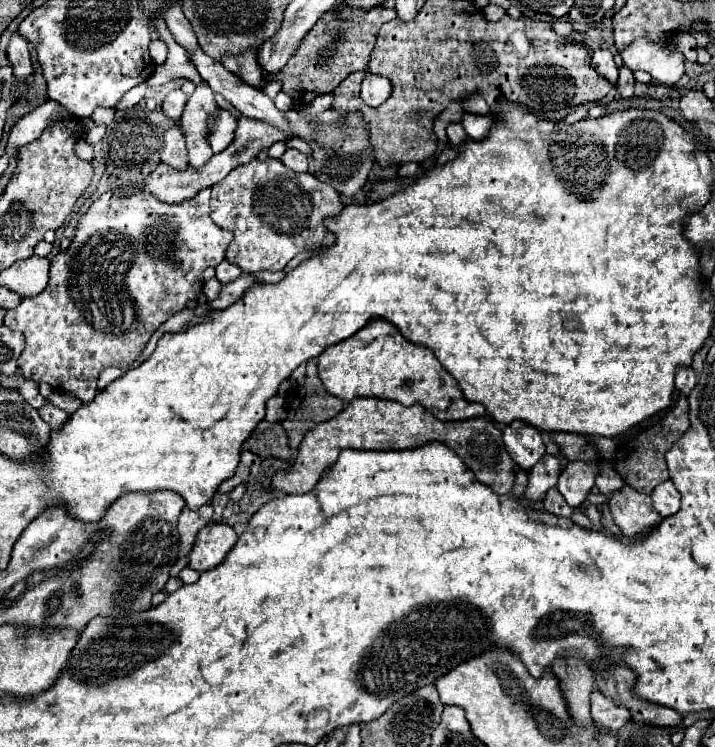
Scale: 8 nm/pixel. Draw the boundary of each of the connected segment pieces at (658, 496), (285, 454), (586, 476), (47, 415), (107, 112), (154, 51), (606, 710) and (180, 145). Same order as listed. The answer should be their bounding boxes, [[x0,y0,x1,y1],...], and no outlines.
[[651,480,681,518],[243,420,293,464],[557,462,599,508],[39,404,69,430],[91,108,115,126],[149,40,167,64],[591,690,631,730],[161,126,187,170]]

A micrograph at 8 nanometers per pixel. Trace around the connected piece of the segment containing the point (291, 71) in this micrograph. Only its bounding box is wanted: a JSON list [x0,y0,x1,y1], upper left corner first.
[267,6,395,104]

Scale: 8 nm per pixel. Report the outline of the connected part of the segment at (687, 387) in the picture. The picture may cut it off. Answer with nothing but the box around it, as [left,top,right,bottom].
[677,368,697,396]

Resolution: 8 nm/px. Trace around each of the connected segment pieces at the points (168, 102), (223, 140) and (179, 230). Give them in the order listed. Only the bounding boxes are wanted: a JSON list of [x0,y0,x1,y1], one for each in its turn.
[[163,90,187,122],[207,108,237,154],[5,190,233,402]]

